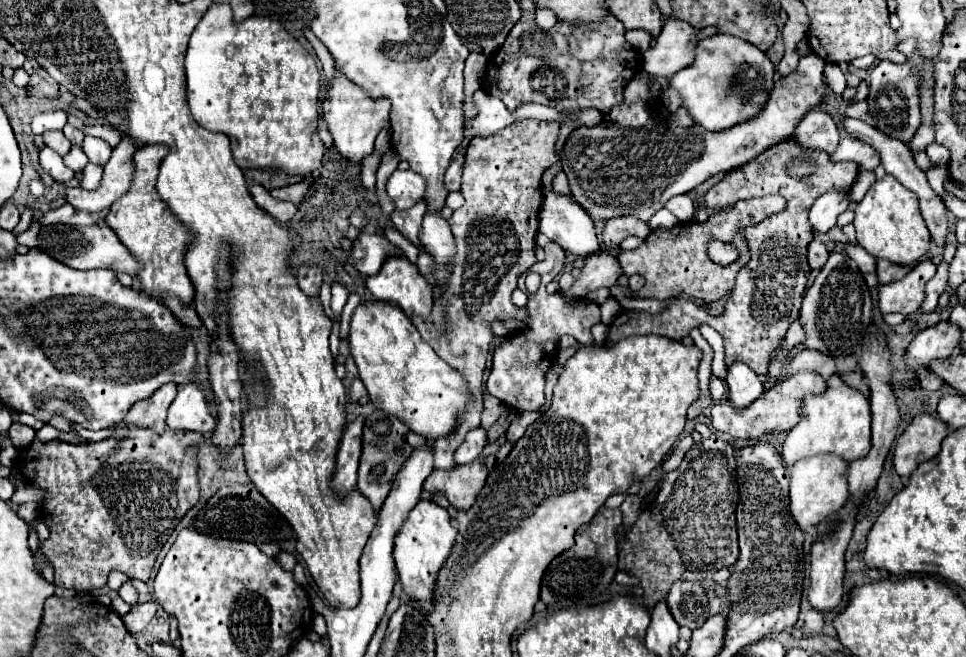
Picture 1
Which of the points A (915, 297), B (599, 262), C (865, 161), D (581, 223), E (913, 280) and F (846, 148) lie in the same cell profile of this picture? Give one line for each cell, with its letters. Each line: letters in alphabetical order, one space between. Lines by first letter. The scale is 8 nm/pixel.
A E
B
C F
D

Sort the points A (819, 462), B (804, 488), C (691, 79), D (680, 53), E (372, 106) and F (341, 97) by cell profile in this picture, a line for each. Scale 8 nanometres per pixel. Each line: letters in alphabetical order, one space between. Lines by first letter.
A B
C
D
E F

